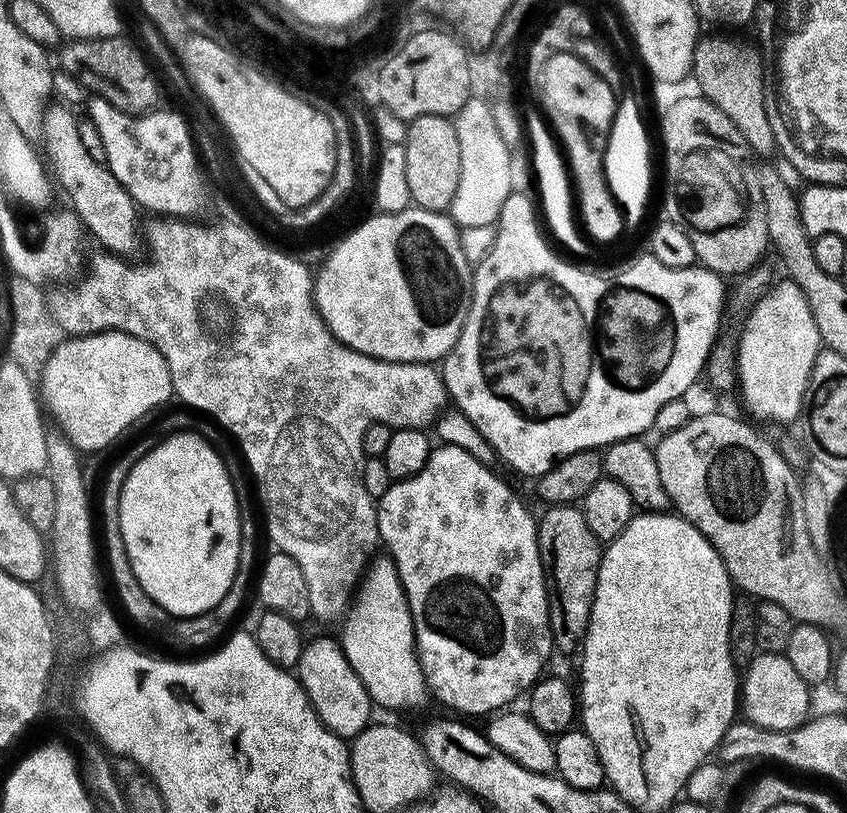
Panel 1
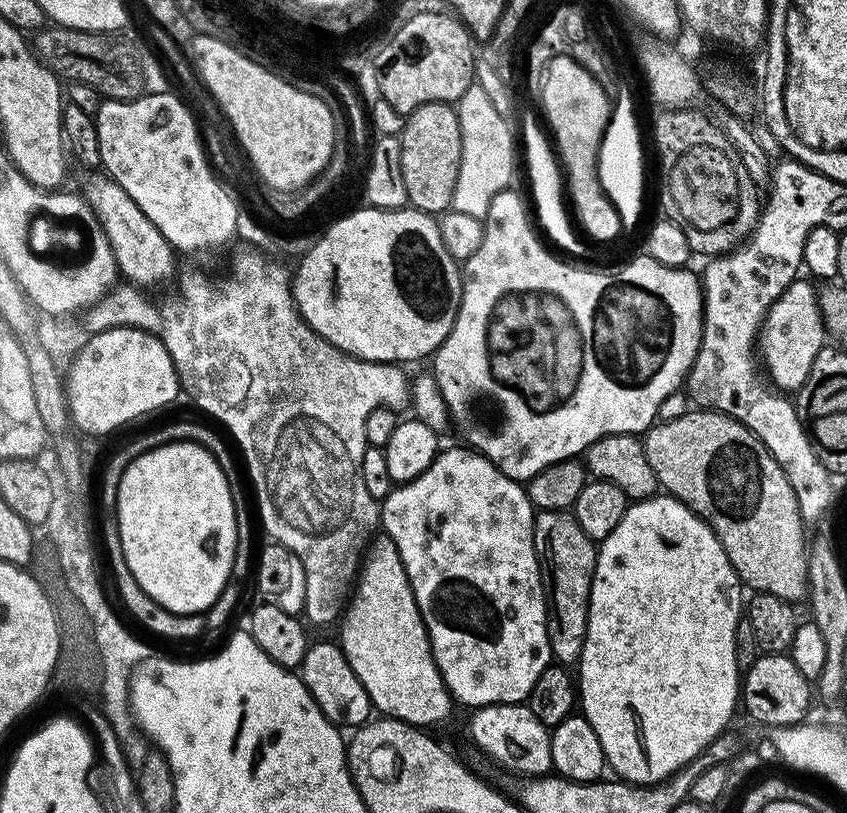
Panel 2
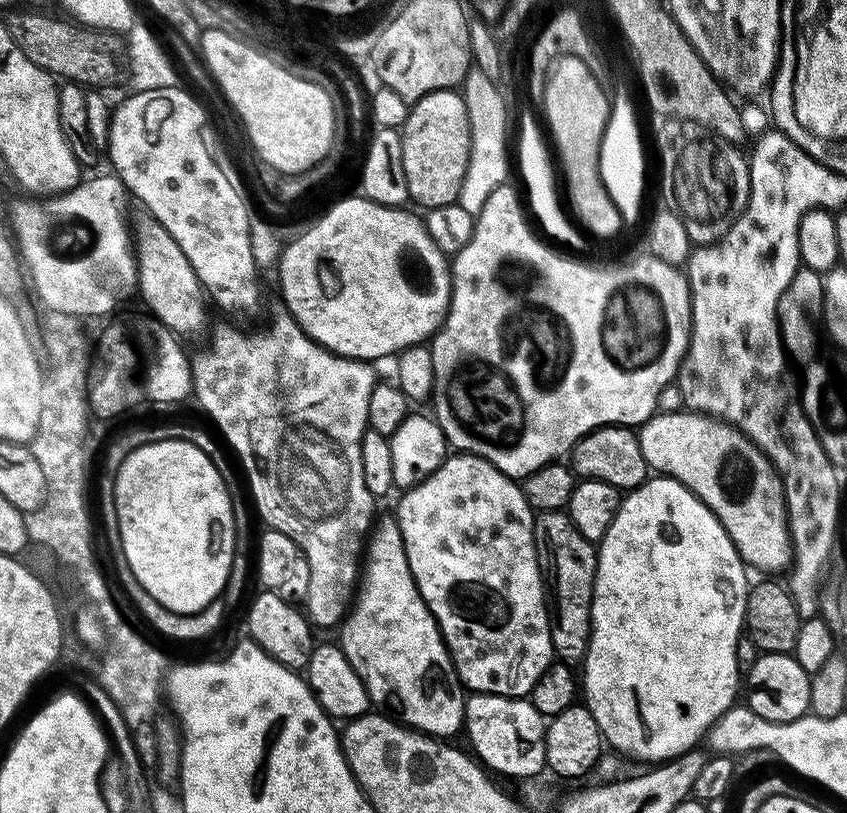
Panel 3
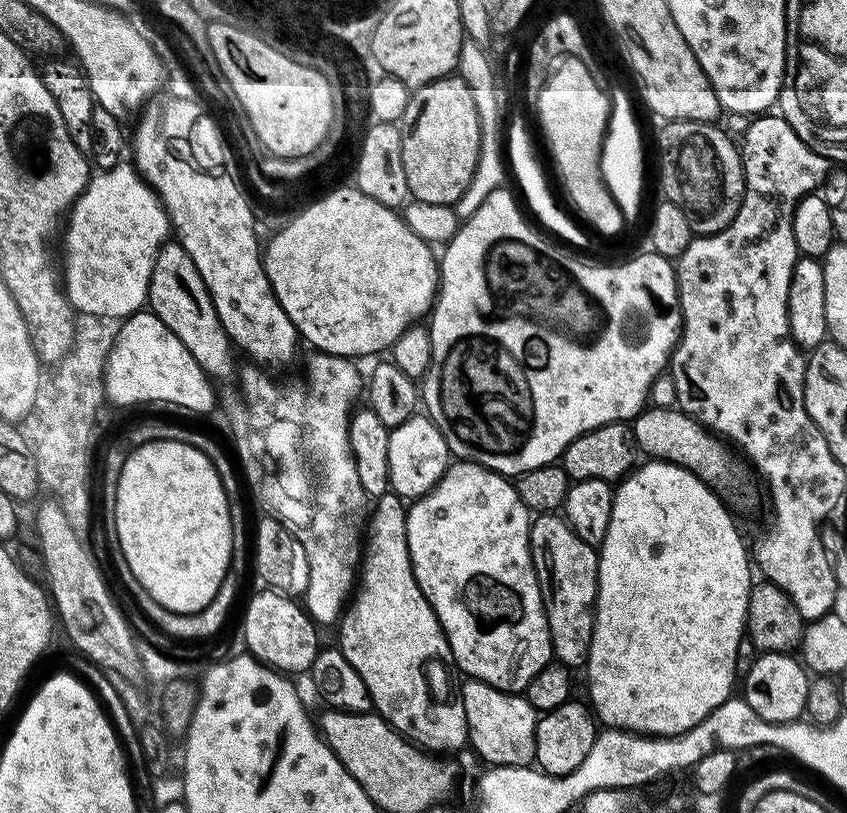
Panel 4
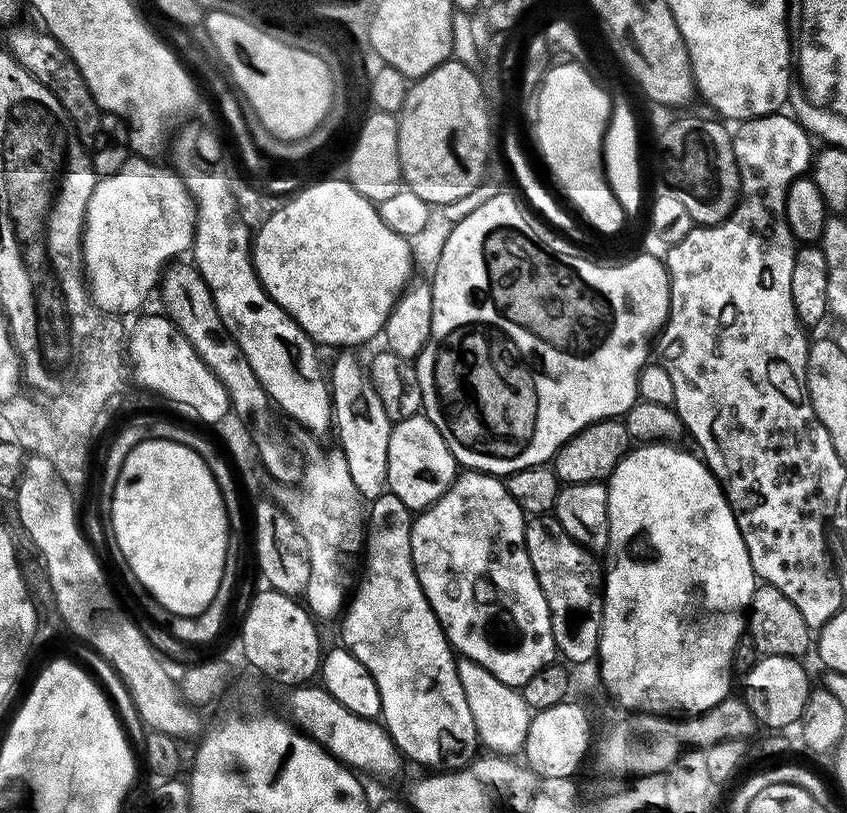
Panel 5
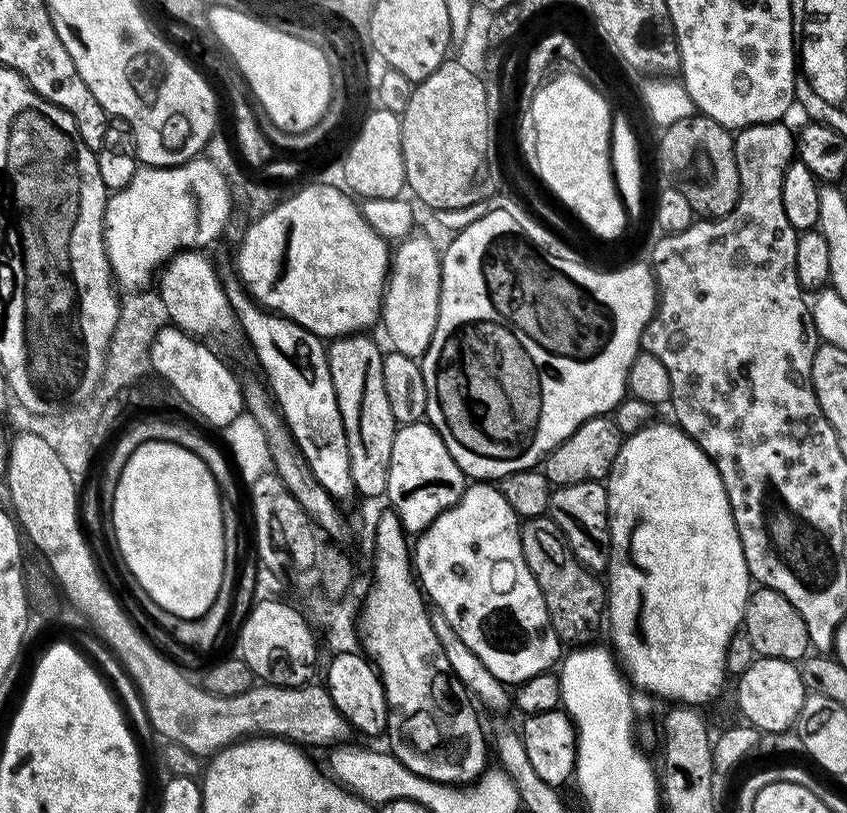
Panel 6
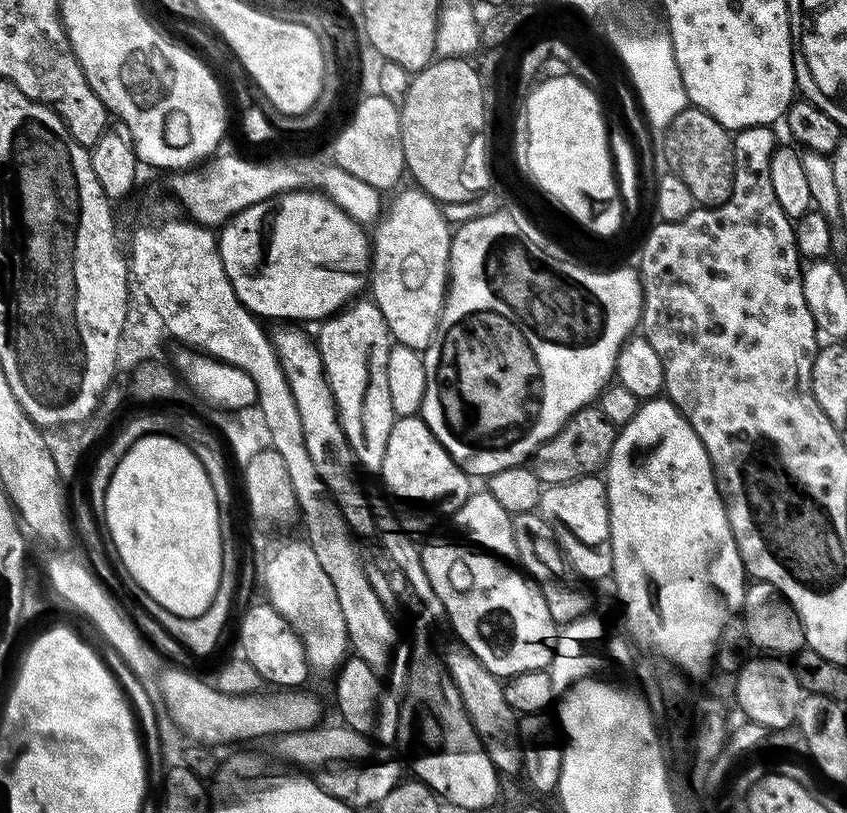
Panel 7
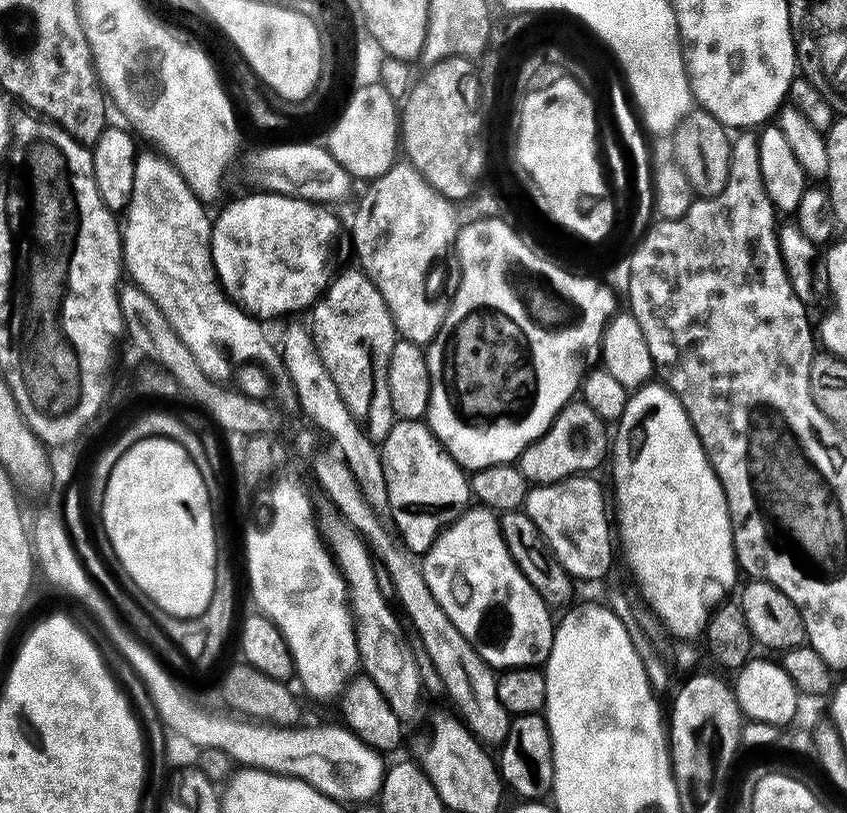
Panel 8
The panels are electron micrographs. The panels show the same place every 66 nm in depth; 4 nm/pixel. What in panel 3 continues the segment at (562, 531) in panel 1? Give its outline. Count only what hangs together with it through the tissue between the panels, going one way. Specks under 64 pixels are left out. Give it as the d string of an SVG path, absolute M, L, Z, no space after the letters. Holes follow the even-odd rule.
M567 511L542 512L533 519L534 546L540 567L540 576L544 580L547 592L548 625L550 626L550 642L553 657L559 663L576 666L583 661L588 652L588 639L592 633L592 595L594 594L594 578L596 577L597 545L578 534L578 526L568 516Z

